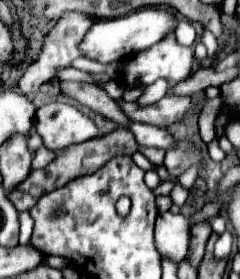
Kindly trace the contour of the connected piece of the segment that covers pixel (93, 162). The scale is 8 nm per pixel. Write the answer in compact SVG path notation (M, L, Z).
M117 128L113 130L111 134L105 134L105 136L99 136L97 140L89 140L89 142L81 142L81 144L73 144L69 146L65 152L57 154L57 162L55 162L55 176L57 180L61 180L61 184L67 184L69 180L77 178L77 176L85 176L85 174L93 174L93 166L103 166L107 164L113 156L125 156L125 154L135 154L135 152L141 152L143 156L147 156L153 164L163 164L163 158L165 158L165 150L161 148L149 148L149 146L141 146L137 144L135 136L131 130L127 128Z

